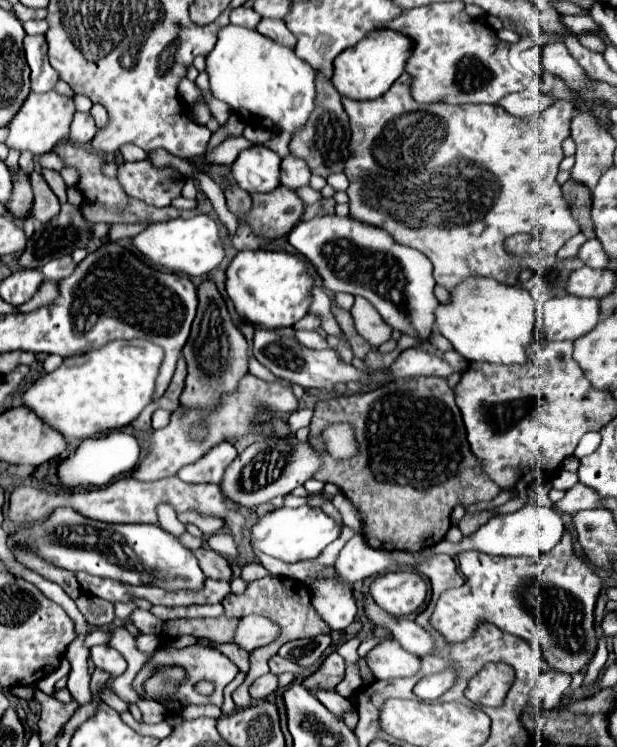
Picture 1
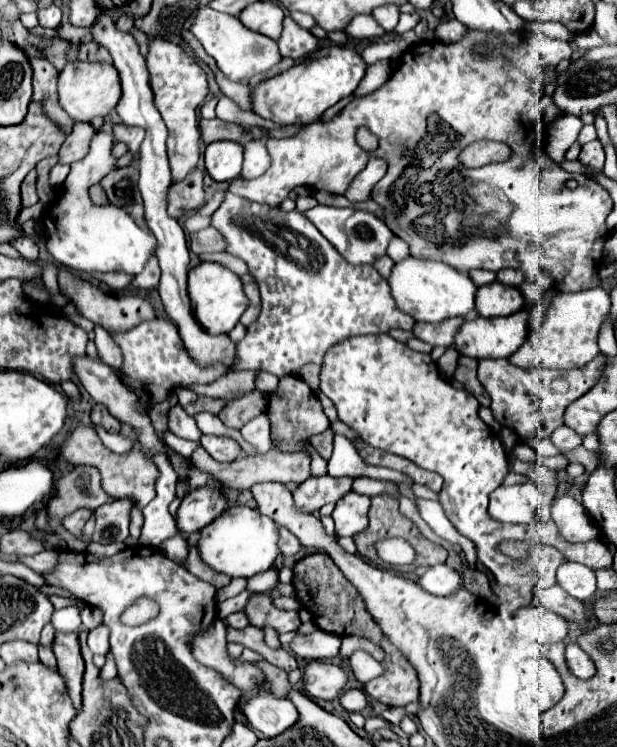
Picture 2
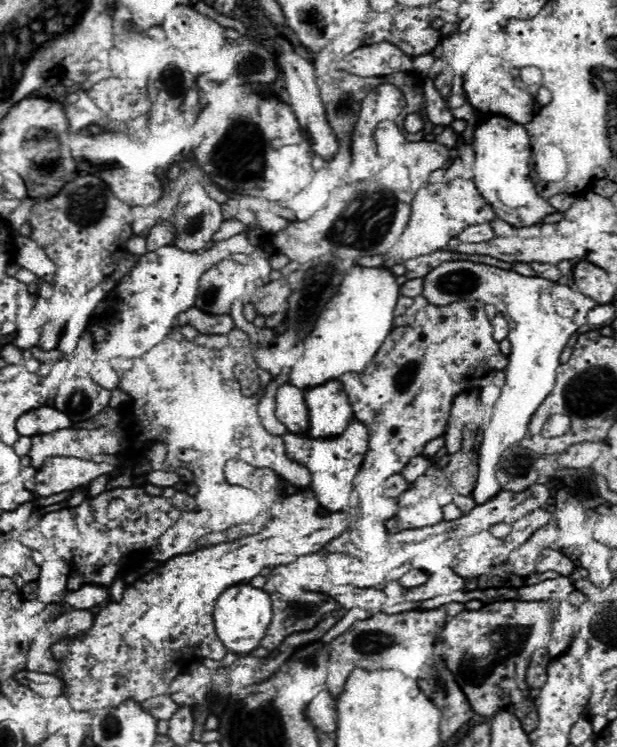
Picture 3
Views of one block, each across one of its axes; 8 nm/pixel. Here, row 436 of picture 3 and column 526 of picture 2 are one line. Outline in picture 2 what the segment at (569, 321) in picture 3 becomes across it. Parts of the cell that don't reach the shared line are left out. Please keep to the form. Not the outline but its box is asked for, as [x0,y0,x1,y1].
[488,482,544,524]

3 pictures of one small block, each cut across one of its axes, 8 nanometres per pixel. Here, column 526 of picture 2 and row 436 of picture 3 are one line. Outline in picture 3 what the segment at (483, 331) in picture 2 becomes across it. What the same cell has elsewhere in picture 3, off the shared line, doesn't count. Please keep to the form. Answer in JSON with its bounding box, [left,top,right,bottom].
[304,380,352,438]

